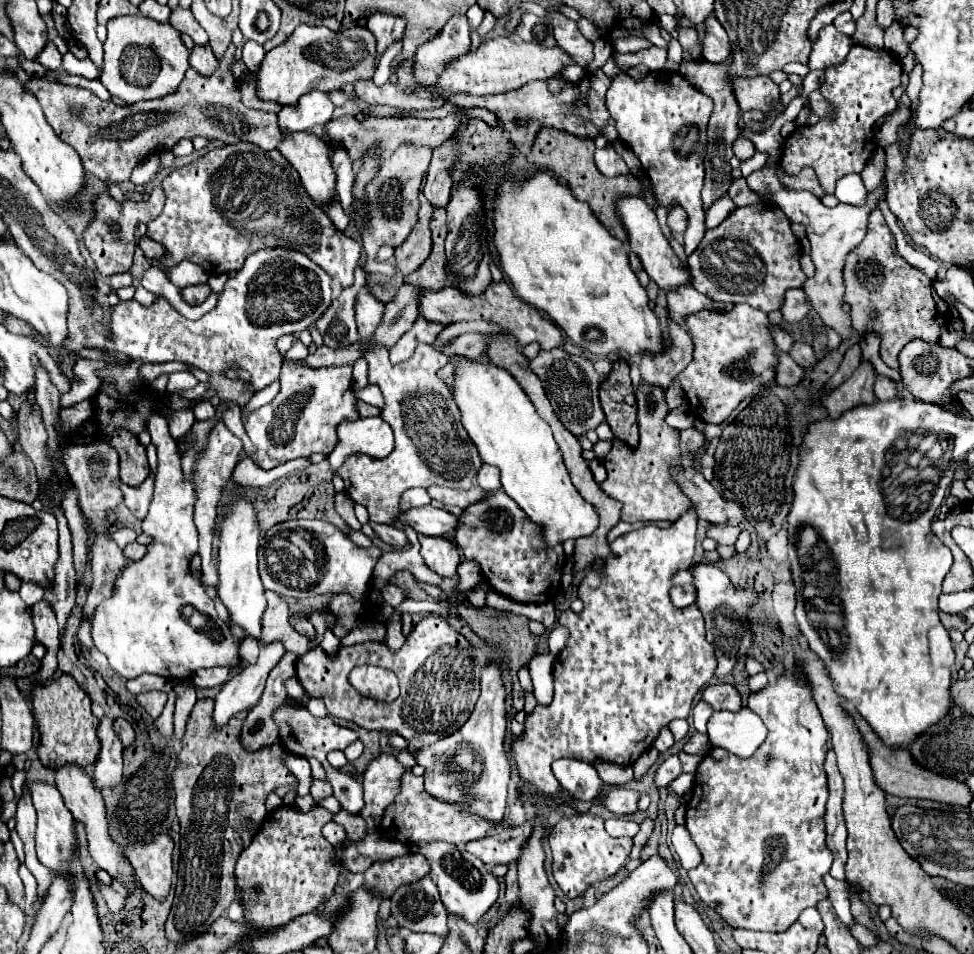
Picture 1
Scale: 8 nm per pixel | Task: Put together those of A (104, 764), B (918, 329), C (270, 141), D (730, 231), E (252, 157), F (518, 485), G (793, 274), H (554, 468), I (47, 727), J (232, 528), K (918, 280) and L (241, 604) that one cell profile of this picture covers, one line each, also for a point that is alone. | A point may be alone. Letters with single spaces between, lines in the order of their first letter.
A
B K
C
D G
E
F H
I
J L

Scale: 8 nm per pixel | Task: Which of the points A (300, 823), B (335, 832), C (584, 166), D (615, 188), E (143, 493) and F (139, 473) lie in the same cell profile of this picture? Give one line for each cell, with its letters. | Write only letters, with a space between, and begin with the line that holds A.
A
B
C D
E
F

